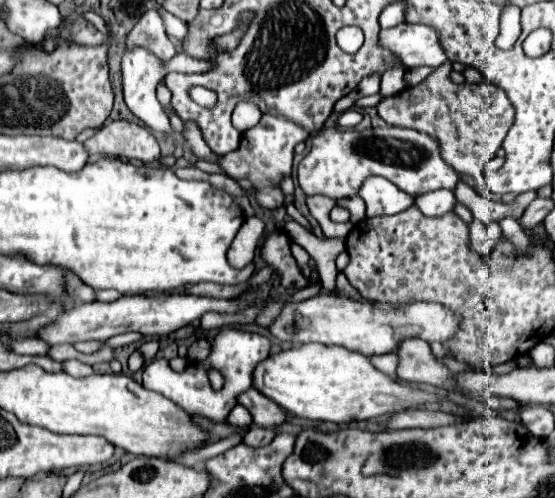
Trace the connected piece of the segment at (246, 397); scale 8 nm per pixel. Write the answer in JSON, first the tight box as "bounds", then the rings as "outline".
{"bounds":[238,388,286,428],"outline":[[[250,388],[244,394],[240,394],[238,402],[250,410],[254,424],[260,424],[260,428],[262,426],[274,428],[274,426],[282,426],[286,422],[286,410],[282,410],[278,404],[274,404],[272,400],[262,396],[256,388]]]}

